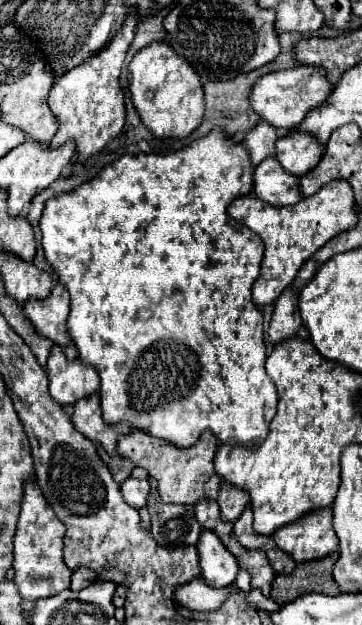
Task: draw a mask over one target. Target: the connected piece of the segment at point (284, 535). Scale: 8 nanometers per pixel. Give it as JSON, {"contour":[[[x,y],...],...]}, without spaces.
{"contour":[[[320,508],[304,518],[276,530],[274,542],[294,558],[294,562],[318,560],[338,548],[338,538],[332,528],[332,510]]]}

